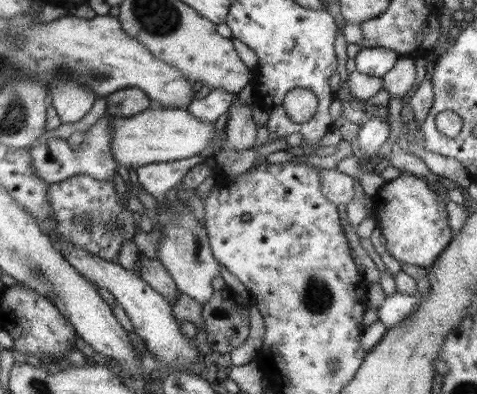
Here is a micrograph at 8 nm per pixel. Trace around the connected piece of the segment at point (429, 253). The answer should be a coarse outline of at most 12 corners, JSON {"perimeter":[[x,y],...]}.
{"perimeter":[[401,174],[373,196],[401,264],[429,268],[451,242],[445,201]]}

